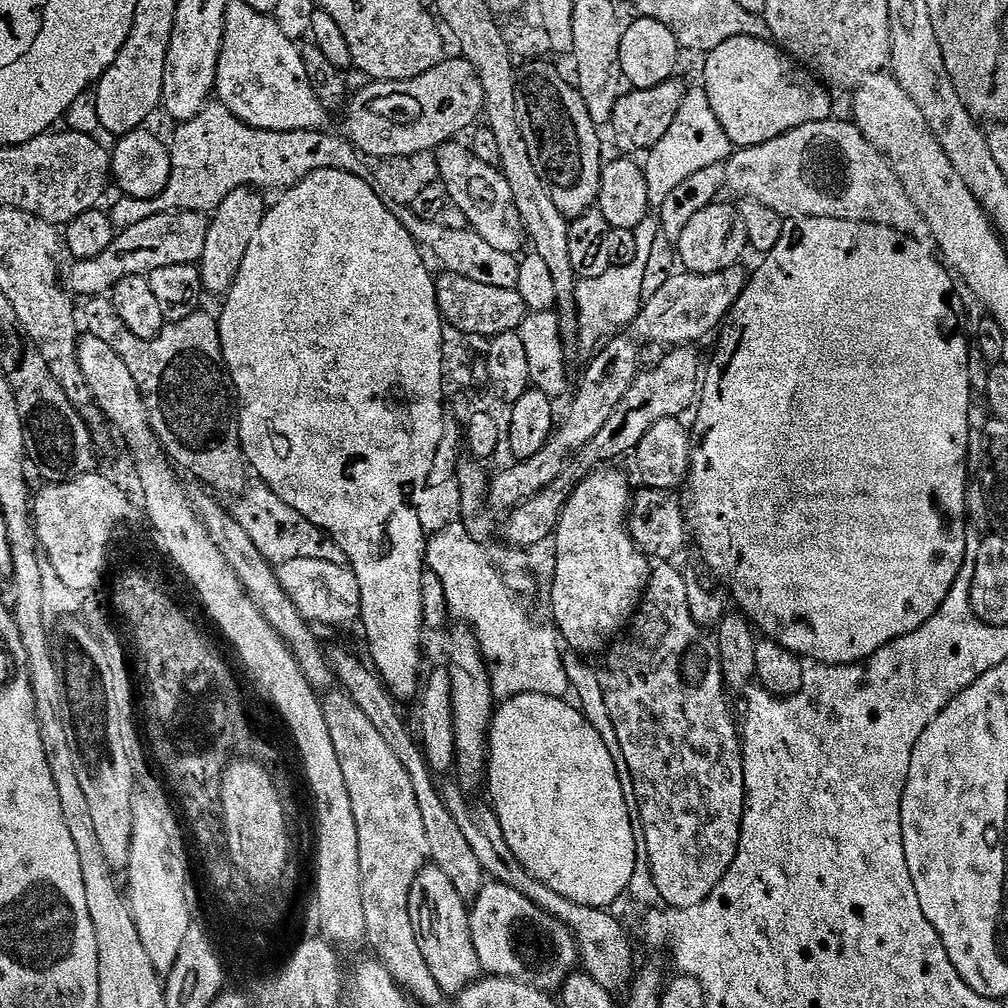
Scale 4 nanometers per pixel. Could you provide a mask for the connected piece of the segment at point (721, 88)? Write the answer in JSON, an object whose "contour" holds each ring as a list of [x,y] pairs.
{"contour":[[[739,36],[707,53],[702,87],[737,149],[770,142],[798,126],[833,119],[829,89],[771,39]]]}

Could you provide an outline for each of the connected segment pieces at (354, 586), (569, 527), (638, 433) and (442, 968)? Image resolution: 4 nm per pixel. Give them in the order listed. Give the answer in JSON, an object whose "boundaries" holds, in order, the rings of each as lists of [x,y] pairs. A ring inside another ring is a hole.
{"boundaries":[[[[296,558],[277,567],[277,576],[301,617],[311,624],[355,623],[360,616],[360,583],[345,565],[325,562],[316,558]]],[[[608,466],[603,470],[593,471],[584,477],[575,485],[571,495],[568,497],[566,506],[560,515],[560,521],[554,533],[554,541],[556,540],[556,555],[554,561],[559,565],[560,580],[555,580],[556,585],[556,616],[560,616],[560,628],[564,628],[564,632],[568,632],[568,643],[580,644],[580,648],[592,648],[596,644],[600,644],[600,640],[608,640],[608,636],[612,636],[612,632],[616,632],[616,628],[620,628],[620,624],[624,624],[624,620],[628,620],[628,612],[632,612],[632,604],[636,604],[636,599],[640,597],[640,588],[644,588],[644,576],[653,565],[647,556],[639,551],[636,544],[632,541],[631,534],[628,532],[626,523],[629,517],[630,507],[630,491],[628,492],[628,480],[620,472],[615,472],[614,467]]],[[[691,345],[669,349],[667,351],[669,353],[656,367],[637,373],[634,382],[623,395],[622,401],[619,402],[618,408],[610,416],[609,421],[583,450],[576,453],[574,459],[582,462],[582,466],[590,468],[614,462],[612,460],[619,454],[633,453],[646,432],[656,422],[666,418],[680,418],[688,410],[690,412],[697,403],[702,378],[702,364],[700,368],[700,358],[696,350]]],[[[426,866],[418,878],[414,878],[408,909],[422,958],[426,958],[426,966],[430,966],[430,974],[434,974],[434,982],[438,982],[442,991],[459,994],[481,979],[482,969],[470,934],[469,905],[460,897],[458,890],[454,890],[450,878],[446,878],[440,868]]]]}

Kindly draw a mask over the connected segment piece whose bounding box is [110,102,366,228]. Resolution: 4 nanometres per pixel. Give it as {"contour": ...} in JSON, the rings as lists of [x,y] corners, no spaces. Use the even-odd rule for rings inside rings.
{"contour":[[[219,102],[209,103],[193,120],[183,121],[177,128],[180,129],[170,139],[172,169],[170,182],[161,195],[164,200],[157,196],[160,204],[151,204],[149,200],[128,204],[124,198],[117,199],[115,204],[120,212],[110,212],[110,215],[120,216],[120,226],[134,226],[132,220],[142,222],[140,216],[150,218],[148,212],[158,214],[156,208],[163,208],[165,212],[187,210],[208,214],[227,196],[234,194],[234,190],[287,190],[318,170],[337,168],[343,172],[353,172],[356,176],[364,176],[366,172],[360,165],[361,153],[339,135],[331,136],[328,130],[263,132],[248,127]]]}

